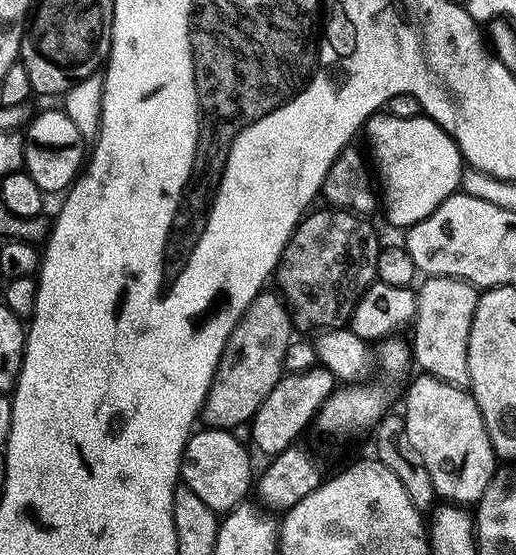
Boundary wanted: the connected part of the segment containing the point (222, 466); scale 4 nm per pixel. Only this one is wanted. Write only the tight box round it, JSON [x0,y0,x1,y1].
[182,428,257,514]

